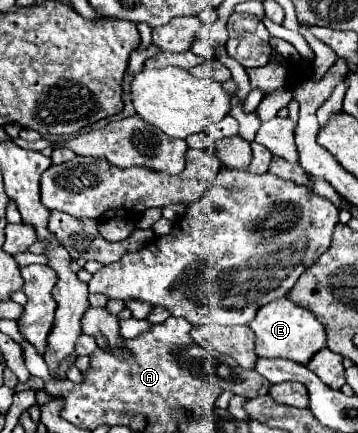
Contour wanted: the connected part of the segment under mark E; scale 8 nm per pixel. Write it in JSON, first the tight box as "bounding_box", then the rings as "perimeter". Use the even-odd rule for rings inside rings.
{"bounding_box":[248,298,326,364],"perimeter":[[[290,298],[274,300],[256,312],[256,318],[248,324],[256,334],[256,356],[258,358],[286,358],[298,364],[308,364],[312,356],[326,348],[326,330],[320,326],[312,312],[296,306]]]}

